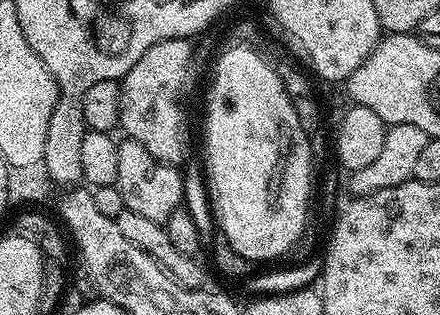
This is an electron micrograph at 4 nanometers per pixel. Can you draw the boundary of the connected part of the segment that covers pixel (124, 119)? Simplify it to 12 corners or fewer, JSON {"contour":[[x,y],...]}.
{"contour":[[192,42],[153,43],[121,79],[119,123],[166,165],[188,160],[179,96]]}

